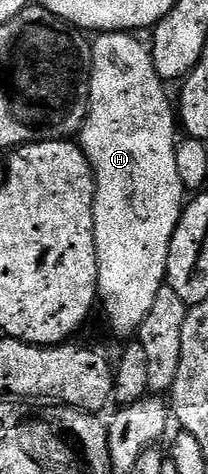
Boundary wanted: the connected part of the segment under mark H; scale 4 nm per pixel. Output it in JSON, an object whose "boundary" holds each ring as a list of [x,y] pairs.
{"boundary":[[[100,32],[91,39],[92,47],[92,75],[90,76],[90,92],[88,93],[88,118],[78,135],[78,145],[88,157],[92,165],[92,174],[96,177],[96,195],[92,211],[94,212],[94,244],[96,245],[96,259],[98,260],[98,291],[99,301],[104,302],[104,310],[108,313],[108,326],[118,337],[128,340],[139,331],[146,320],[150,308],[154,308],[154,300],[158,292],[166,284],[168,277],[168,249],[170,240],[174,236],[174,228],[180,219],[180,212],[186,205],[186,191],[182,184],[182,176],[178,176],[178,156],[176,143],[178,141],[178,118],[174,113],[174,106],[168,103],[168,94],[163,90],[162,81],[155,66],[147,45],[139,42],[139,37],[128,32]]]}

